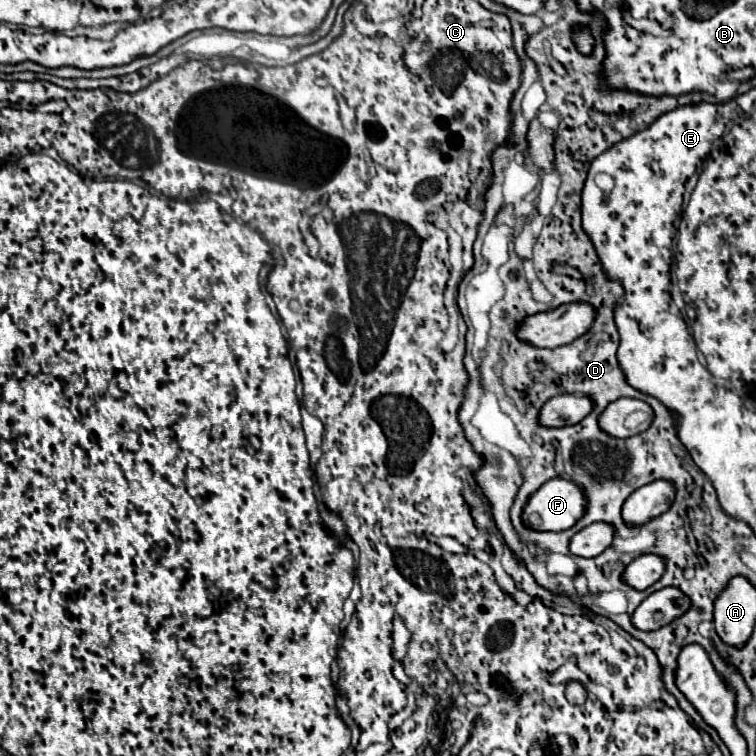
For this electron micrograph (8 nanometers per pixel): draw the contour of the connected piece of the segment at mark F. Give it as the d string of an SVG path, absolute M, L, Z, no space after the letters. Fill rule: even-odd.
M554 478L536 490L522 510L522 524L540 532L572 528L584 514L584 492L566 478Z

